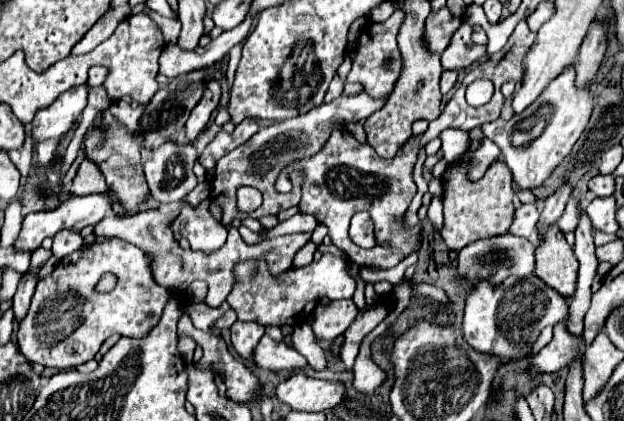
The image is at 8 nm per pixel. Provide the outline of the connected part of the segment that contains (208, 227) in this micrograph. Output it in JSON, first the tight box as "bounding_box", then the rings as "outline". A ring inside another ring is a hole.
{"bounding_box":[172,201,228,253],"outline":[[[208,201],[200,203],[196,209],[190,205],[182,207],[178,219],[172,223],[172,231],[182,233],[190,241],[192,249],[212,253],[220,249],[226,241],[228,229],[214,221],[214,217],[208,211]]]}

